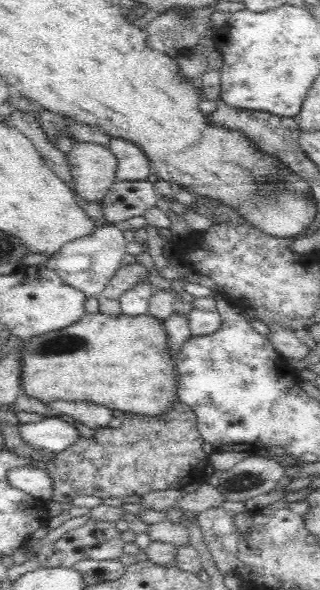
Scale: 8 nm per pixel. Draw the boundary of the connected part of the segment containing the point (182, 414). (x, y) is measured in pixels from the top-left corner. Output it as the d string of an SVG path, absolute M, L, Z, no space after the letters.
M174 403L169 411L158 416L122 412L120 418L119 427L108 425L95 429L87 438L80 437L66 450L54 453L46 462L47 472L53 480L51 500L64 504L84 494L100 496L103 499L122 498L133 494L142 496L152 491L183 488L193 482L203 482L208 477L205 470L210 466L210 449L198 430L196 413L187 404Z

